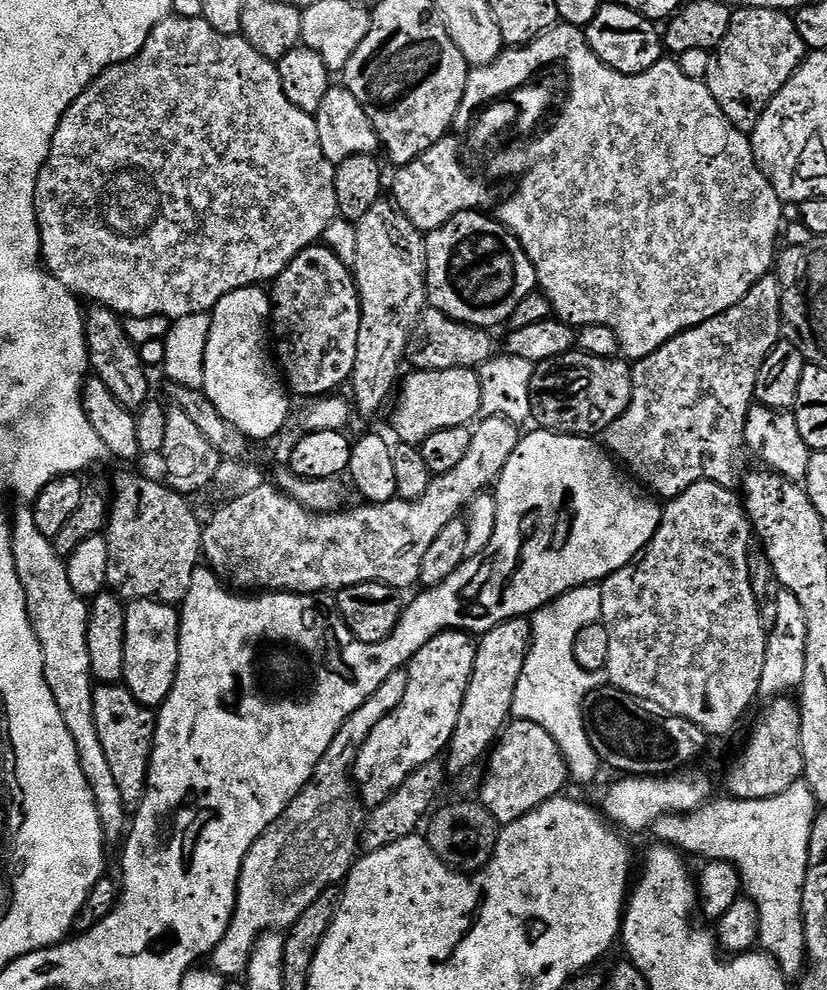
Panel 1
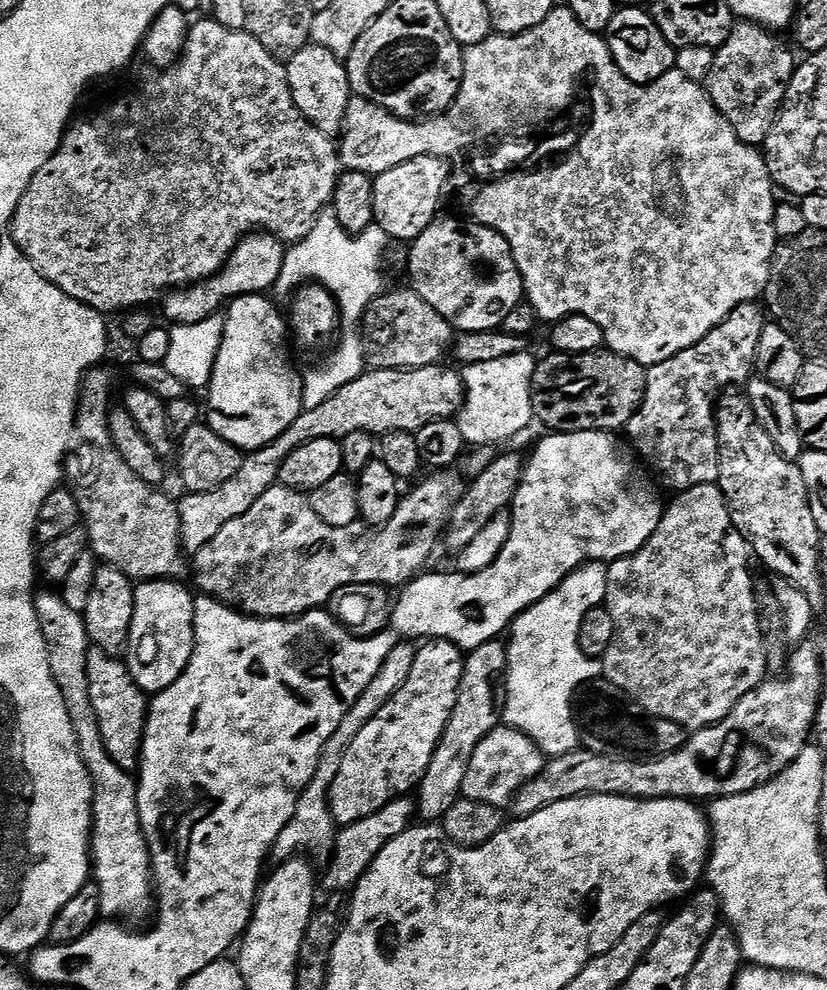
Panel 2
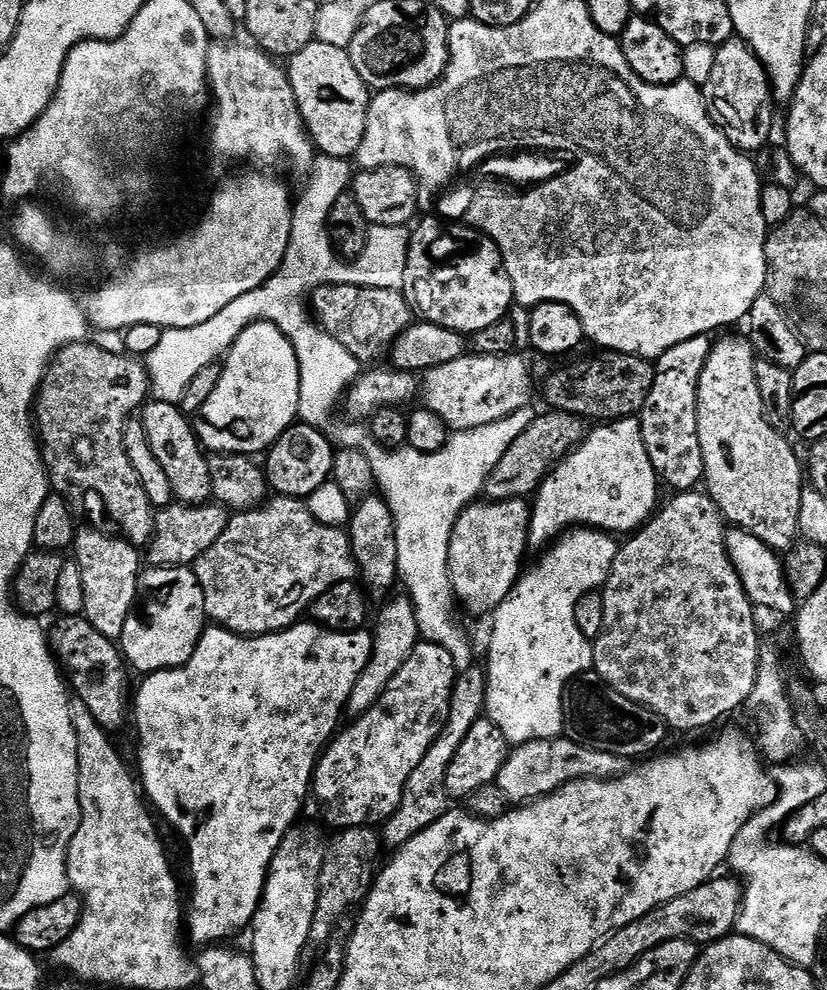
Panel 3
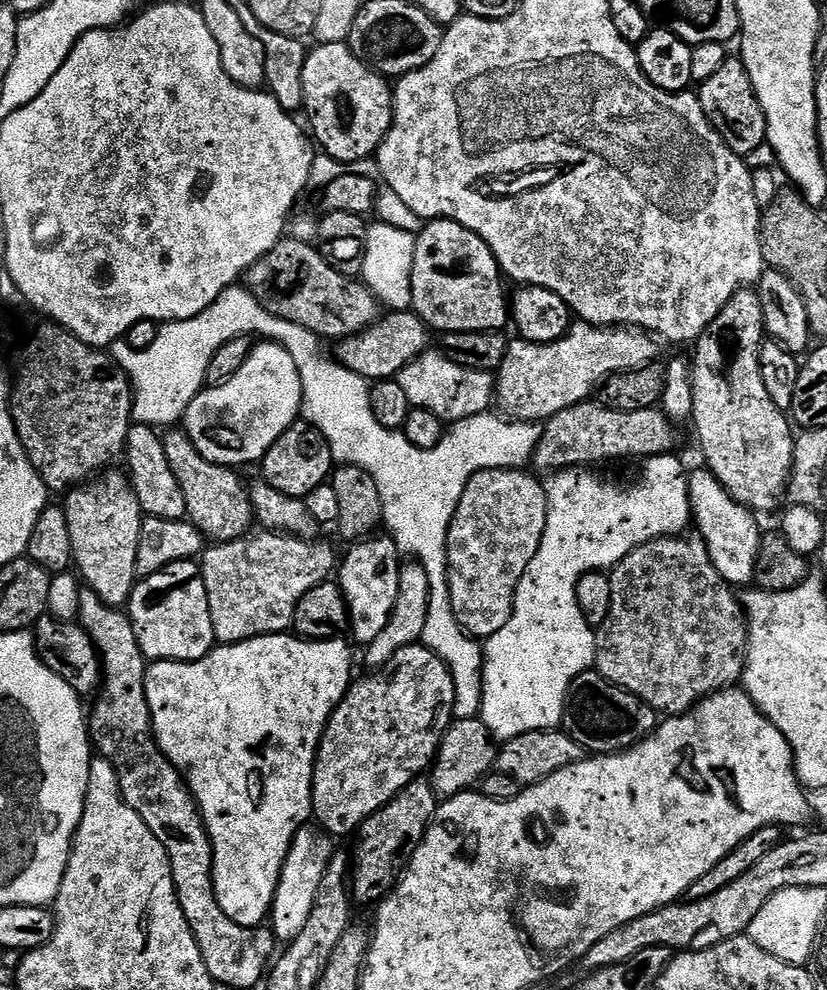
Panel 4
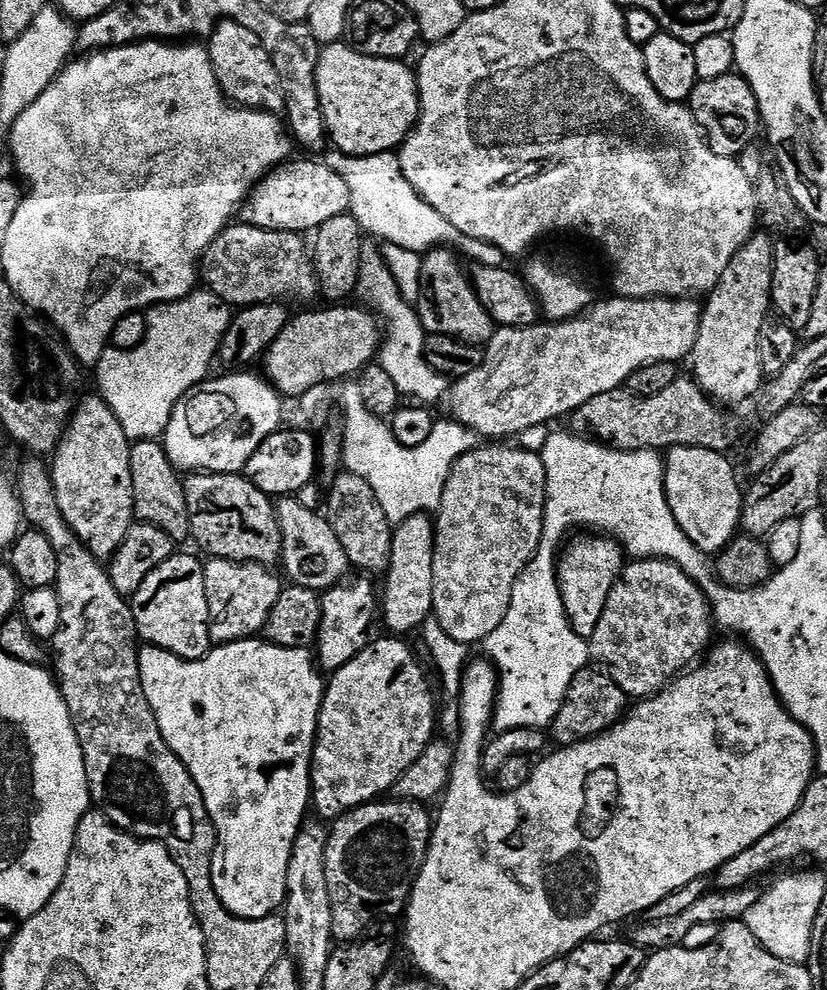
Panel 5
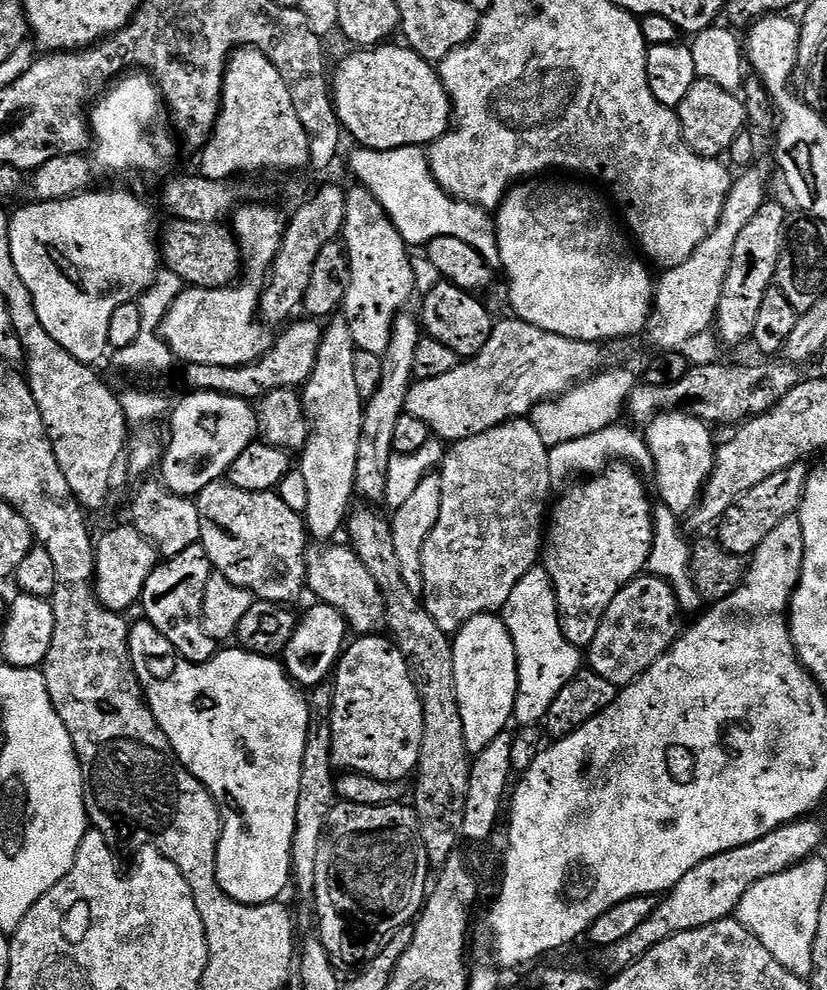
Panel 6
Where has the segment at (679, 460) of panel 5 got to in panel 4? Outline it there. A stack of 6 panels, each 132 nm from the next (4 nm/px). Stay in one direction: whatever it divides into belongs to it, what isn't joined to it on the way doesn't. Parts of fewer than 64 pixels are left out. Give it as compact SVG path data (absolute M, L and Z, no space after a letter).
M707 468L689 473L688 494L691 500L692 522L697 526L697 535L707 546L707 553L715 569L725 581L733 586L748 585L755 579L756 556L760 552L760 537L757 515L742 507Z

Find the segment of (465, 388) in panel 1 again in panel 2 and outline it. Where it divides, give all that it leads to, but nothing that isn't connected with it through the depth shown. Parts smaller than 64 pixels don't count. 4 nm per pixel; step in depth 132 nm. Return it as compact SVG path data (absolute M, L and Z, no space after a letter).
M439 363L421 368L366 370L354 382L330 394L322 406L301 410L298 418L294 418L294 422L290 422L290 426L286 426L274 442L251 449L238 472L228 482L222 482L222 486L214 490L188 492L184 497L179 497L176 510L180 515L183 551L196 553L206 542L210 542L210 538L214 538L214 534L218 534L226 522L232 522L250 510L250 506L279 481L280 467L285 458L306 442L314 442L318 438L341 441L354 432L370 432L376 438L385 436L387 432L414 434L430 422L453 419L464 405L464 378L455 367L444 367L443 363Z

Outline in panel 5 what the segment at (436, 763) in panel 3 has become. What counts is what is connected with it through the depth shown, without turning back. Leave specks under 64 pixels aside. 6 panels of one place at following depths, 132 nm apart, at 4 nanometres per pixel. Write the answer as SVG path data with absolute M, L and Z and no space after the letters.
M388 798L383 802L363 804L331 825L326 846L326 886L330 889L333 941L355 942L369 931L367 928L379 916L396 918L407 909L412 887L428 853L428 843L432 841L434 820L430 812L428 816L428 811L425 805L415 804L413 800Z

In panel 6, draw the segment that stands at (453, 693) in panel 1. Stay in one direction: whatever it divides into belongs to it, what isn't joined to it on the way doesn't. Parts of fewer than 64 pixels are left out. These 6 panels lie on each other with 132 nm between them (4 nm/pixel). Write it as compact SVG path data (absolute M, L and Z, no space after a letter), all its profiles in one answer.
M384 634L353 639L336 665L333 692L333 765L345 773L361 772L379 780L407 781L407 776L409 779L420 765L424 707L396 641Z

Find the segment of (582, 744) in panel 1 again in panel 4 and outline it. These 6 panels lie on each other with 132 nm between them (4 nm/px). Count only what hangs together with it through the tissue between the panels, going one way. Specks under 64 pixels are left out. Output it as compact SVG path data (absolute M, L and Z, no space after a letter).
M671 452L658 456L649 456L643 461L643 464L644 466L638 478L630 488L622 488L608 482L598 475L590 473L593 471L579 469L564 469L553 472L543 481L547 502L546 530L542 534L538 554L534 554L534 558L530 558L530 566L526 566L526 574L522 574L522 578L518 582L518 590L516 591L510 618L504 623L502 630L498 630L498 634L487 637L482 644L484 649L484 685L482 686L482 706L480 707L479 719L483 720L485 726L488 727L488 733L492 736L493 741L503 742L518 738L518 734L559 729L564 718L564 699L570 682L578 674L589 671L595 665L596 632L585 622L582 610L576 605L576 584L579 580L591 572L604 572L615 568L618 562L622 562L622 558L626 558L626 554L630 554L646 542L681 535L687 529L684 527L689 527L692 508L688 494L689 477L686 475L683 462L676 457L675 453Z

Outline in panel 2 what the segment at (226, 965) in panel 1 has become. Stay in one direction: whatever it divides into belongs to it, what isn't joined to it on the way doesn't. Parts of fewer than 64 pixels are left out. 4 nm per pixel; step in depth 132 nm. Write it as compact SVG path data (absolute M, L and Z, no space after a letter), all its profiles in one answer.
M396 643L386 660L382 662L378 674L374 674L370 686L366 686L366 690L354 702L354 706L348 711L346 718L342 718L338 730L334 730L332 737L326 742L314 778L310 778L308 785L300 792L290 822L286 822L286 826L272 845L271 855L277 856L277 861L289 860L292 857L299 857L301 854L307 854L312 858L317 856L321 862L327 861L331 857L332 847L336 845L338 825L332 819L332 811L328 809L328 791L338 774L340 758L348 749L348 743L358 734L358 730L362 730L362 726L366 722L370 722L370 718L374 718L374 714L378 714L378 710L382 710L382 706L386 706L390 697L406 682L406 678L410 674L410 666L414 666L415 657L416 648L411 643Z

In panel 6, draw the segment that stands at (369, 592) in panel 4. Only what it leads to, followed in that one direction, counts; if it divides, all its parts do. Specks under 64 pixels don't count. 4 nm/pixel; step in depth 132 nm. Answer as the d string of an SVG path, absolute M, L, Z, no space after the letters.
M313 603L313 608L305 616L301 615L296 621L294 638L286 646L282 653L284 669L288 671L288 677L301 689L311 690L320 687L335 673L344 649L350 640L350 629L346 618L334 606Z

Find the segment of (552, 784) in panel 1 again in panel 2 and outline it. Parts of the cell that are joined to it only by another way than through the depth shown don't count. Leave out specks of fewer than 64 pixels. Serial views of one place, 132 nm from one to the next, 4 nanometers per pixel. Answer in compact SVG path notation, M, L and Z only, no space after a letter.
M497 726L493 732L486 734L486 738L482 738L482 742L478 742L470 758L460 787L463 799L486 802L503 809L522 785L541 772L545 763L544 751L529 736L522 734L517 728Z

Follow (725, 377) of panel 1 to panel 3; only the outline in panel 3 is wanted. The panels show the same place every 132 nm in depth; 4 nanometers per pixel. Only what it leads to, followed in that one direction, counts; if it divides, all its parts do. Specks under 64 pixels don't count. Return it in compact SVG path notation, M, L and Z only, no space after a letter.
M703 335L666 350L655 361L654 382L645 406L638 415L642 426L642 442L646 442L646 454L650 454L656 475L676 492L695 489L704 479L702 446L698 442L696 399L698 382L702 378L702 370L713 343L711 335Z

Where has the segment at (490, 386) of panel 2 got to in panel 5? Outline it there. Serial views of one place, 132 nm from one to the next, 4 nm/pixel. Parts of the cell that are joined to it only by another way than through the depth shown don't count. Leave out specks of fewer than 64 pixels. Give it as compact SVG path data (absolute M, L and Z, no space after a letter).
M364 246L360 251L360 286L358 296L381 321L383 340L378 353L378 362L382 370L390 373L390 379L395 382L401 397L419 402L424 406L436 406L443 401L450 391L449 377L438 374L430 362L426 362L424 353L425 331L420 321L420 315L415 307L398 290L394 276L384 261L384 253L379 247Z

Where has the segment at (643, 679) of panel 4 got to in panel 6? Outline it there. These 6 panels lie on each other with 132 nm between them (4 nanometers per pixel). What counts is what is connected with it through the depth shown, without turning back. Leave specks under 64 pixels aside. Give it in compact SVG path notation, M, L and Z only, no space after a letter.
M651 574L637 576L610 602L610 610L606 610L594 642L586 649L587 667L611 684L633 684L672 648L682 631L680 615L678 598L666 581Z

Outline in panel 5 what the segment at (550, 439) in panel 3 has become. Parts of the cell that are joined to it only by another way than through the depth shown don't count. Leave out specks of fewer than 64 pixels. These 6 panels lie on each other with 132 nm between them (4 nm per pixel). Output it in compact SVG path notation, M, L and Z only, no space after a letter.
M679 378L652 397L635 396L624 388L615 388L598 398L590 398L571 413L571 431L588 434L601 444L618 451L669 450L674 447L704 447L721 453L736 444L736 424L725 409L701 390L695 379Z

